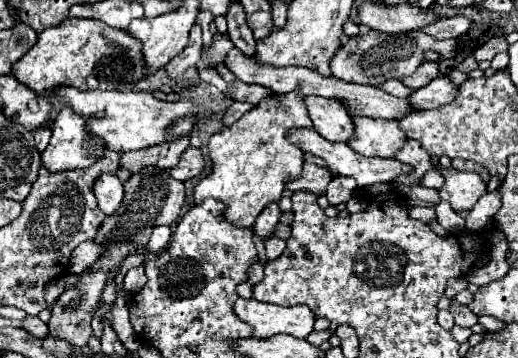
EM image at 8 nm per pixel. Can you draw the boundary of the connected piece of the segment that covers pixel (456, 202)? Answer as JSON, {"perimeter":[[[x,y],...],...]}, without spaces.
{"perimeter":[[[437,166],[437,170],[445,178],[439,196],[447,200],[453,210],[469,210],[483,196],[483,192],[487,194],[487,184],[477,172],[459,172],[443,166]]]}

